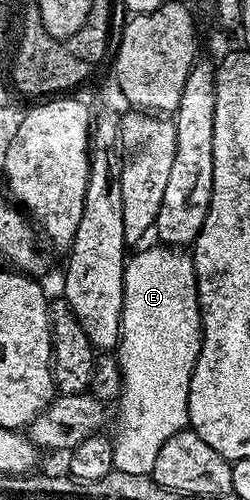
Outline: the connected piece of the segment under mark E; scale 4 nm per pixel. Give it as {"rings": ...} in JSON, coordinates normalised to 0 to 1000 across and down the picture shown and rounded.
{"rings":[[[620,490],[592,494],[580,502],[560,502],[544,512],[516,516],[496,530],[496,616],[488,618],[488,642],[480,644],[480,684],[472,688],[472,716],[480,720],[480,744],[488,746],[488,778],[472,800],[480,814],[480,872],[448,878],[456,898],[456,922],[448,940],[484,940],[488,946],[544,946],[604,950],[616,938],[616,920],[632,916],[632,904],[648,890],[696,866],[740,860],[756,852],[752,842],[752,788],[760,786],[760,762],[768,760],[768,740],[784,728],[784,716],[800,704],[800,672],[808,656],[800,650],[800,604],[784,592],[784,532],[768,528],[764,508],[732,500],[668,490]]]}

